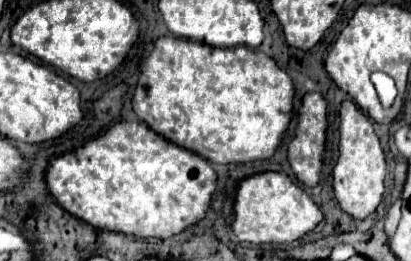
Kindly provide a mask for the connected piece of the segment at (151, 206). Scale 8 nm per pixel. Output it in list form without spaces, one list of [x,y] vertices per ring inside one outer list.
[[[126,120],[76,152],[52,160],[46,182],[56,202],[90,226],[158,240],[182,234],[202,222],[218,188],[208,160],[172,144],[144,122]]]

